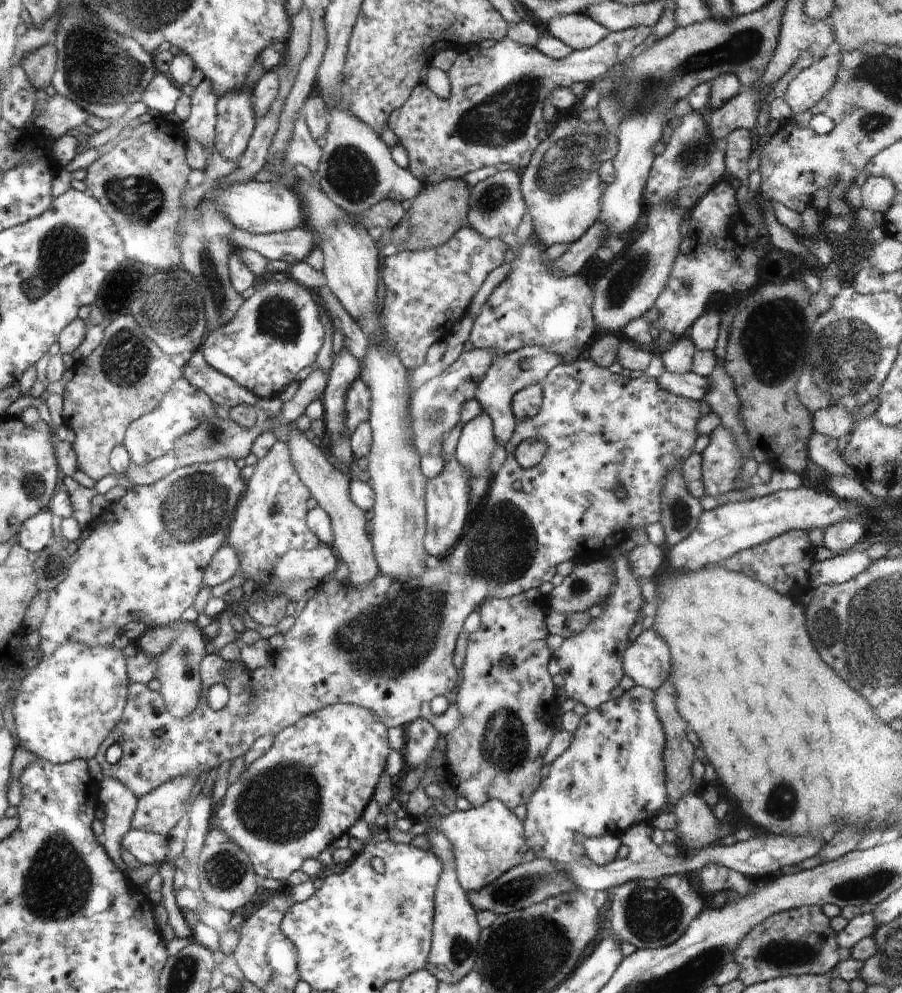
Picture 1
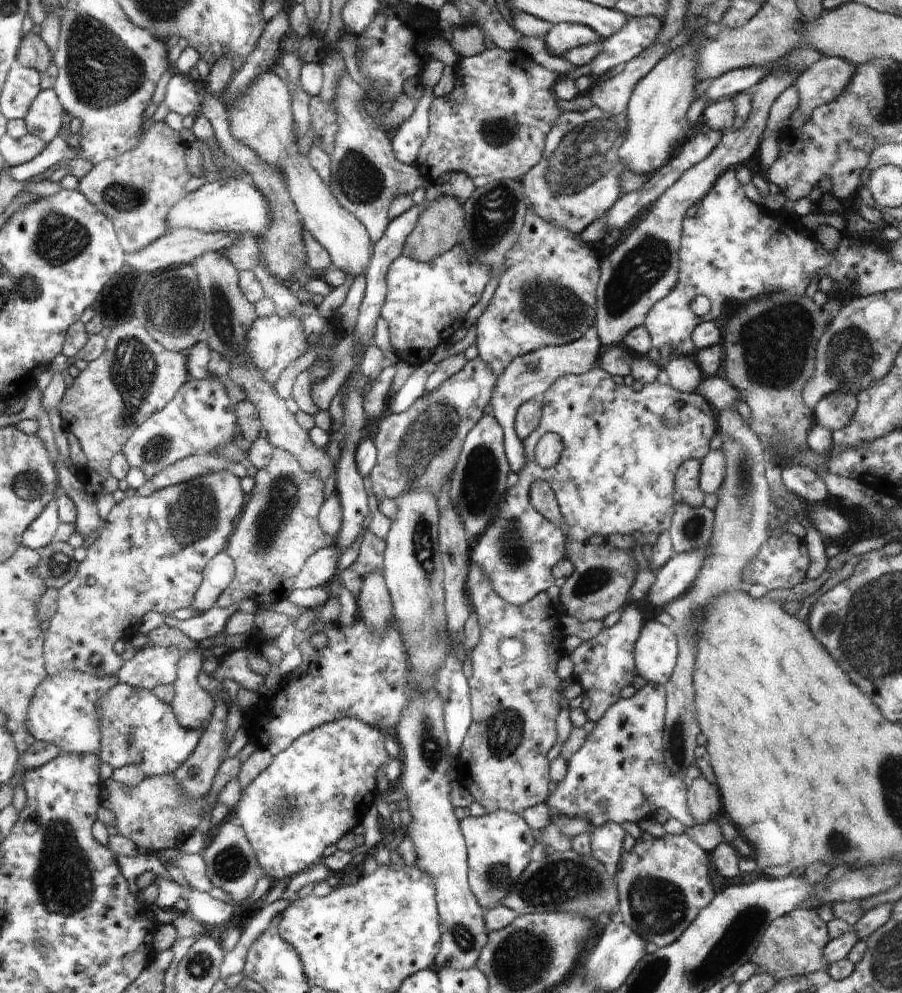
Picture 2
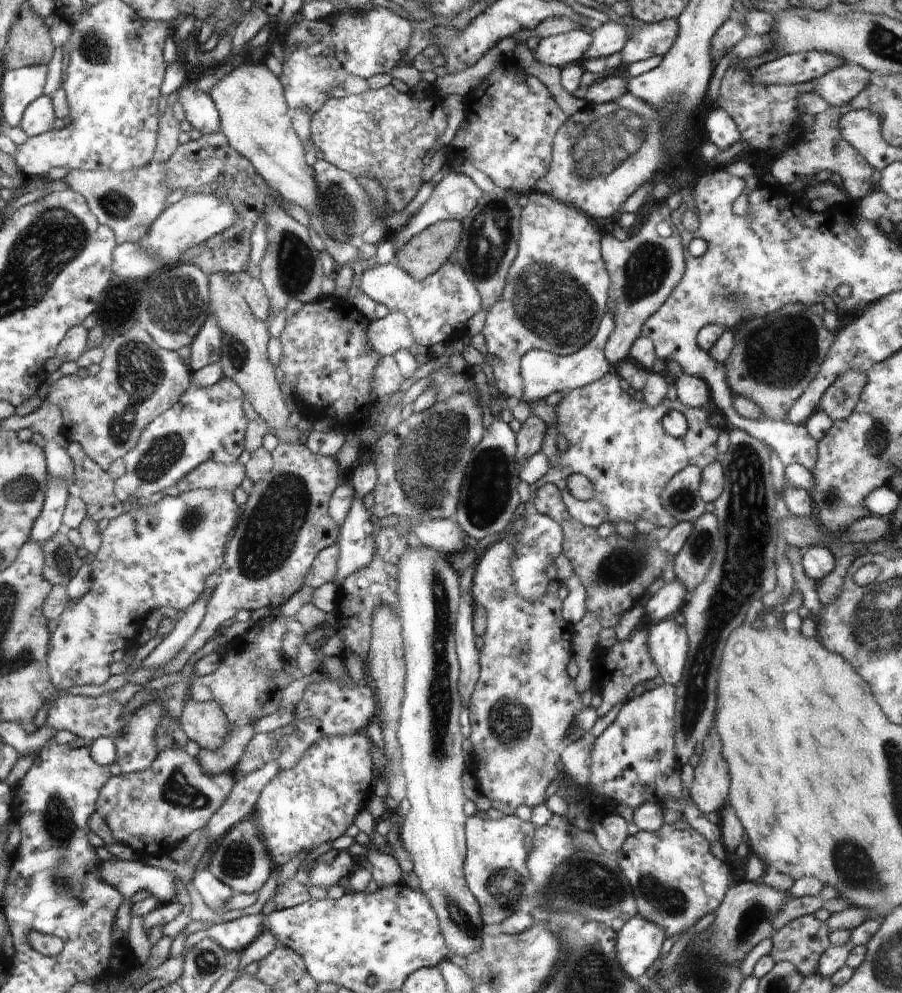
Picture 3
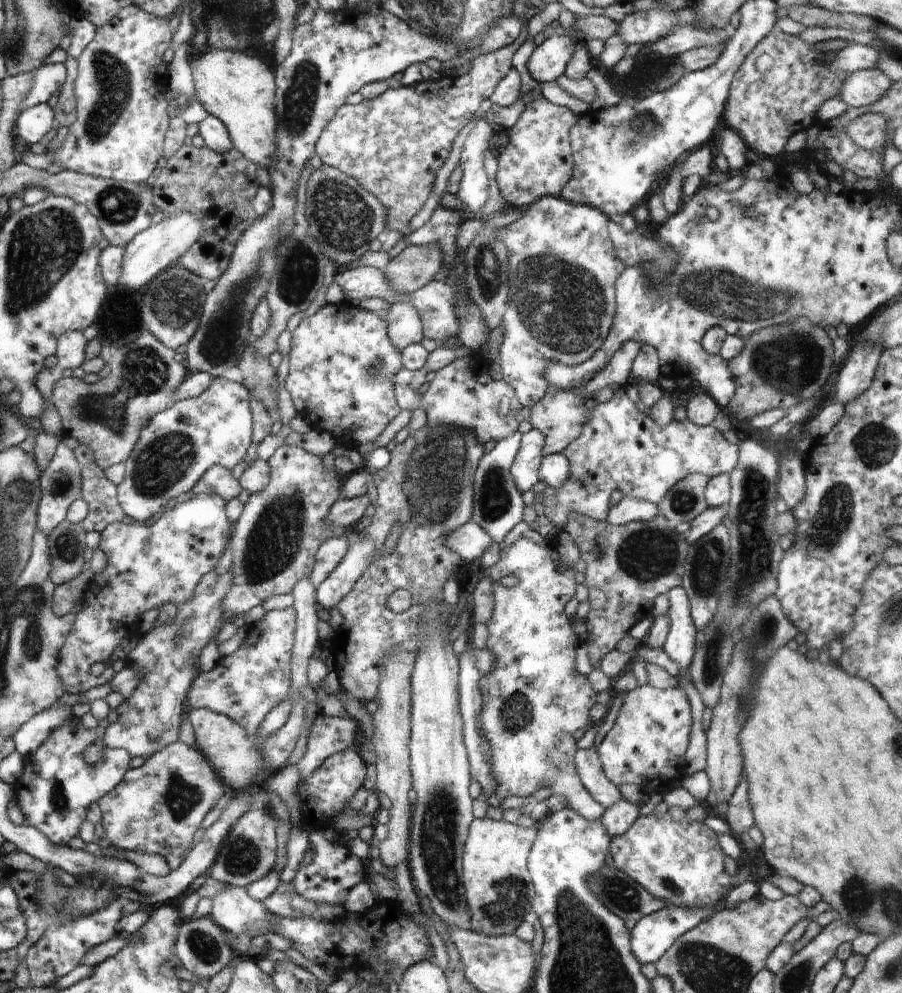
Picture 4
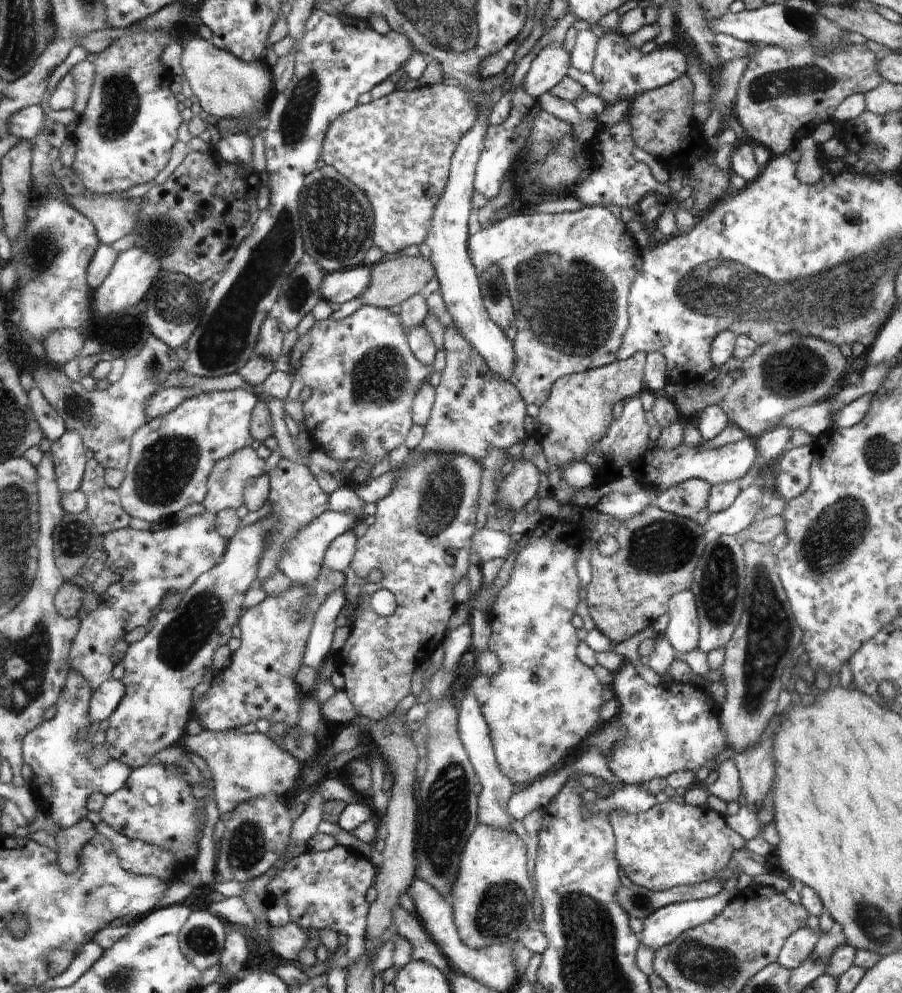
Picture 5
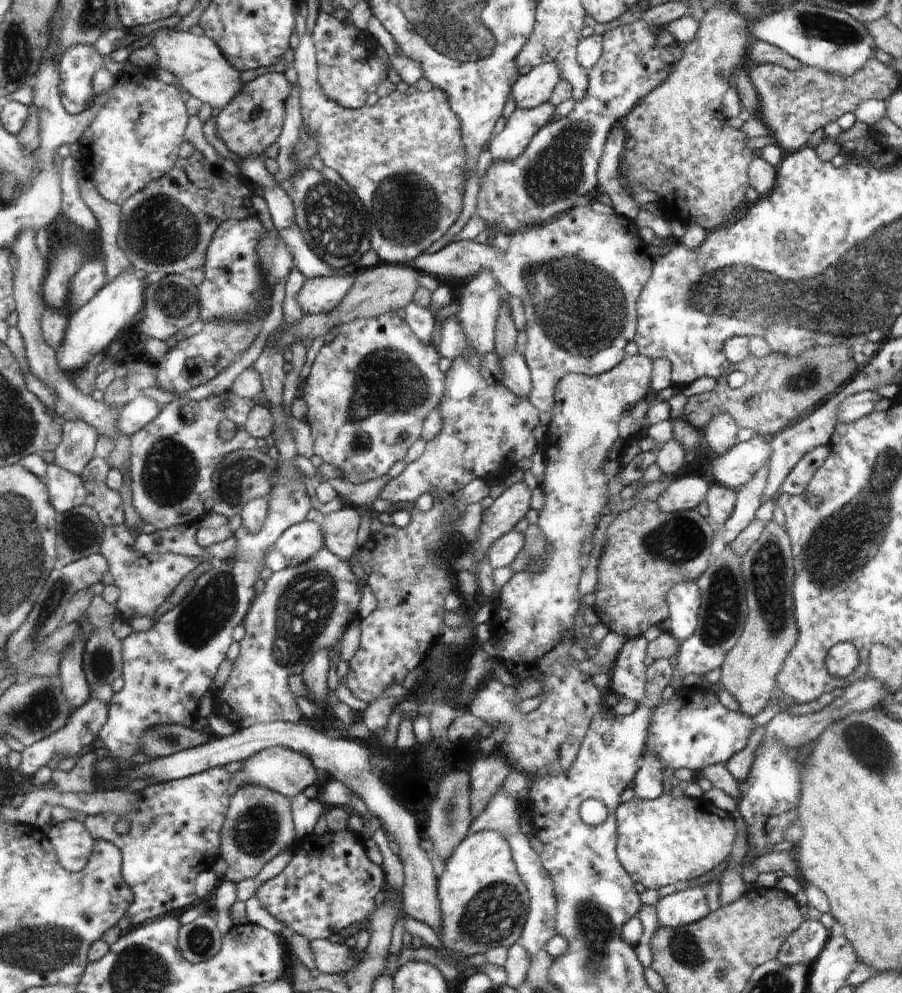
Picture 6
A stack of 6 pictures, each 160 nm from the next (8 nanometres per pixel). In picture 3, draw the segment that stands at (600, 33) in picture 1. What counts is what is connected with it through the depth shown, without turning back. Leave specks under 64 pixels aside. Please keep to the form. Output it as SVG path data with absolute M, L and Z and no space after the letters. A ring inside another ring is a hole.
M584 30L542 37L533 56L546 66L561 69L584 58L590 48L591 38L591 33Z

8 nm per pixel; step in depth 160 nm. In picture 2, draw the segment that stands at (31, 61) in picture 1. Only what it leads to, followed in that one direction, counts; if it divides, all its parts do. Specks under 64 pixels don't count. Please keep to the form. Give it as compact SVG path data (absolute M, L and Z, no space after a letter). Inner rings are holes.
M35 29L22 35L15 60L22 66L33 68L39 73L45 74L48 65L54 60L54 56L50 46Z

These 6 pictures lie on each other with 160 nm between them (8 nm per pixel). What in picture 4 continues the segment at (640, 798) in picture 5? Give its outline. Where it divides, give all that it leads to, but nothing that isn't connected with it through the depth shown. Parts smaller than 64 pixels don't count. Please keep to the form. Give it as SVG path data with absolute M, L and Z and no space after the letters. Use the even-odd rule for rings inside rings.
M622 797L618 802L605 808L599 819L611 838L624 834L634 824L634 821L639 817L638 810L641 805L642 803L632 803Z

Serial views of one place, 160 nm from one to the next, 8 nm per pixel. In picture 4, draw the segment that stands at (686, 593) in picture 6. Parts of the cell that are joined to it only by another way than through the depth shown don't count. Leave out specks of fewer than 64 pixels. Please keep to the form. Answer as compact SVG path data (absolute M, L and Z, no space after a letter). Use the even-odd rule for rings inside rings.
M677 586L667 592L670 607L666 616L669 631L663 651L681 666L680 683L692 662L696 648L696 627L691 615L691 606L686 591Z

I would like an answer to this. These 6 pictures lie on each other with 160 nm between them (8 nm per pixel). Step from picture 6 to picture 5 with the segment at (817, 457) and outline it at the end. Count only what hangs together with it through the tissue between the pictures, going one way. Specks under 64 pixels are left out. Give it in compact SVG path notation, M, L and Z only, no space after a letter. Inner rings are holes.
M808 445L782 454L776 468L774 490L784 499L800 496L810 486L814 448Z

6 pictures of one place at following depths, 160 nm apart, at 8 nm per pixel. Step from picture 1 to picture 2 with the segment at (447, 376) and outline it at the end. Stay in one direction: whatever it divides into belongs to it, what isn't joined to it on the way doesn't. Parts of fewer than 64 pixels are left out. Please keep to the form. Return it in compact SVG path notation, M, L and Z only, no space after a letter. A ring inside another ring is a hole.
M478 356L467 361L464 368L446 379L439 389L422 395L409 410L401 413L388 411L376 422L379 430L372 439L377 450L377 461L369 476L372 492L378 501L383 498L396 500L412 490L430 492L438 498L442 485L451 479L467 432L485 415L484 408L491 404L492 389L496 381L491 366Z

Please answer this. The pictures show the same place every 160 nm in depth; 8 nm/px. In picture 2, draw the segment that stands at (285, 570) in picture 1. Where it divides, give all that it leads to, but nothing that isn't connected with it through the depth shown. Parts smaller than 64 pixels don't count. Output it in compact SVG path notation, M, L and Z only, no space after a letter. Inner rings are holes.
M335 545L313 552L296 575L293 590L329 584L339 575L338 564L341 554L341 550Z

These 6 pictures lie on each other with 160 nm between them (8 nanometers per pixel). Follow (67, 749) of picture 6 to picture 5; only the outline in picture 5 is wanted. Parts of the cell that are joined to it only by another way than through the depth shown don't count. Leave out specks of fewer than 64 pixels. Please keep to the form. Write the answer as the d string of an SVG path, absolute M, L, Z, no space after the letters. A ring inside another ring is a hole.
M107 680L99 687L99 690L91 696L90 716L94 720L106 720L119 706L123 699L125 686L123 682L117 680Z

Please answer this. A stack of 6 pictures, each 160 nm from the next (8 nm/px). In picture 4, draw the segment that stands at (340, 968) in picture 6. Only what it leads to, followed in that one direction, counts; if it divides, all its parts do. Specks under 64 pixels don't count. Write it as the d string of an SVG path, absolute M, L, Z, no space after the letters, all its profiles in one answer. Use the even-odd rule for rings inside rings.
M231 887L211 899L210 917L224 930L236 936L245 931L252 935L277 933L271 925L278 917L267 910L263 901L252 900L246 888Z

